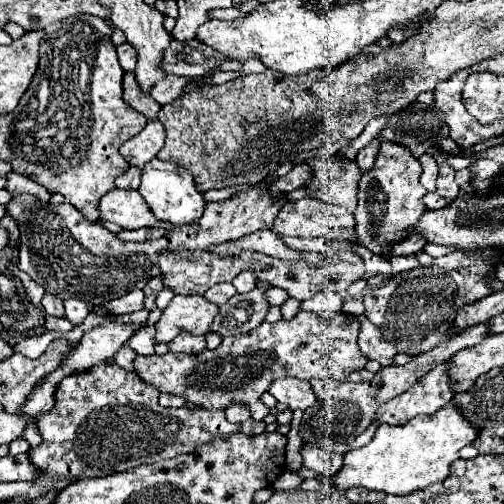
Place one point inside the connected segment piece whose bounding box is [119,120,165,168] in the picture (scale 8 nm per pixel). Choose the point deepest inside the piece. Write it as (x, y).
(144, 147)

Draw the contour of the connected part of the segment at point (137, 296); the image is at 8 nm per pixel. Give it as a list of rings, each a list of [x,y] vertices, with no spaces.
[[[135,290],[127,296],[121,296],[117,300],[111,302],[109,310],[113,314],[131,314],[131,312],[137,312],[143,308],[143,290]]]

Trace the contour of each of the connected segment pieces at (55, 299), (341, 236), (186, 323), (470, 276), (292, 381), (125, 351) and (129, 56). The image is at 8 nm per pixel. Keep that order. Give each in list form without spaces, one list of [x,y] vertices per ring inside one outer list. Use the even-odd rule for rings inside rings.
[[[45,294],[43,300],[43,310],[49,314],[49,316],[65,316],[65,310],[63,310],[63,298],[61,296],[55,296],[55,294]]]
[[[307,198],[307,200],[297,200],[297,202],[287,202],[277,218],[275,224],[271,226],[271,232],[281,234],[281,236],[323,236],[327,242],[347,242],[347,244],[357,244],[357,234],[355,234],[355,218],[351,212],[347,212],[341,206],[327,204],[319,198]]]
[[[173,296],[173,300],[163,310],[159,322],[155,324],[155,338],[153,342],[169,344],[181,330],[189,330],[189,334],[203,336],[207,334],[207,326],[213,322],[217,314],[217,306],[211,306],[203,296],[195,298],[179,298]]]
[[[455,252],[443,258],[435,258],[435,266],[425,272],[427,276],[413,276],[403,272],[391,278],[383,288],[373,288],[363,296],[365,316],[383,332],[385,340],[391,342],[397,352],[405,352],[409,356],[423,354],[431,350],[431,346],[447,342],[443,334],[447,334],[447,326],[451,326],[455,310],[467,302],[475,302],[491,294],[485,278],[495,272],[495,266],[473,260],[469,254]]]
[[[277,378],[271,382],[267,390],[277,402],[287,404],[291,410],[305,410],[307,406],[315,404],[315,394],[311,384],[297,378]]]
[[[121,348],[113,358],[115,358],[115,364],[117,364],[117,366],[125,368],[127,372],[135,372],[135,370],[133,370],[133,360],[135,360],[135,356],[137,356],[135,350],[131,350],[131,348]]]
[[[123,42],[117,46],[117,56],[119,56],[119,64],[125,72],[133,72],[135,70],[135,64],[137,64],[137,50],[129,44],[129,42]]]

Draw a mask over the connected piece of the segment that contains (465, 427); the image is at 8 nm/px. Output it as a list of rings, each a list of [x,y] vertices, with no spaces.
[[[455,400],[431,416],[413,418],[407,426],[379,426],[367,446],[345,454],[345,464],[335,476],[335,486],[341,490],[363,486],[389,494],[411,494],[423,490],[451,474],[451,464],[459,460],[459,450],[471,444],[477,434],[479,426],[473,426],[463,416],[461,404]]]

